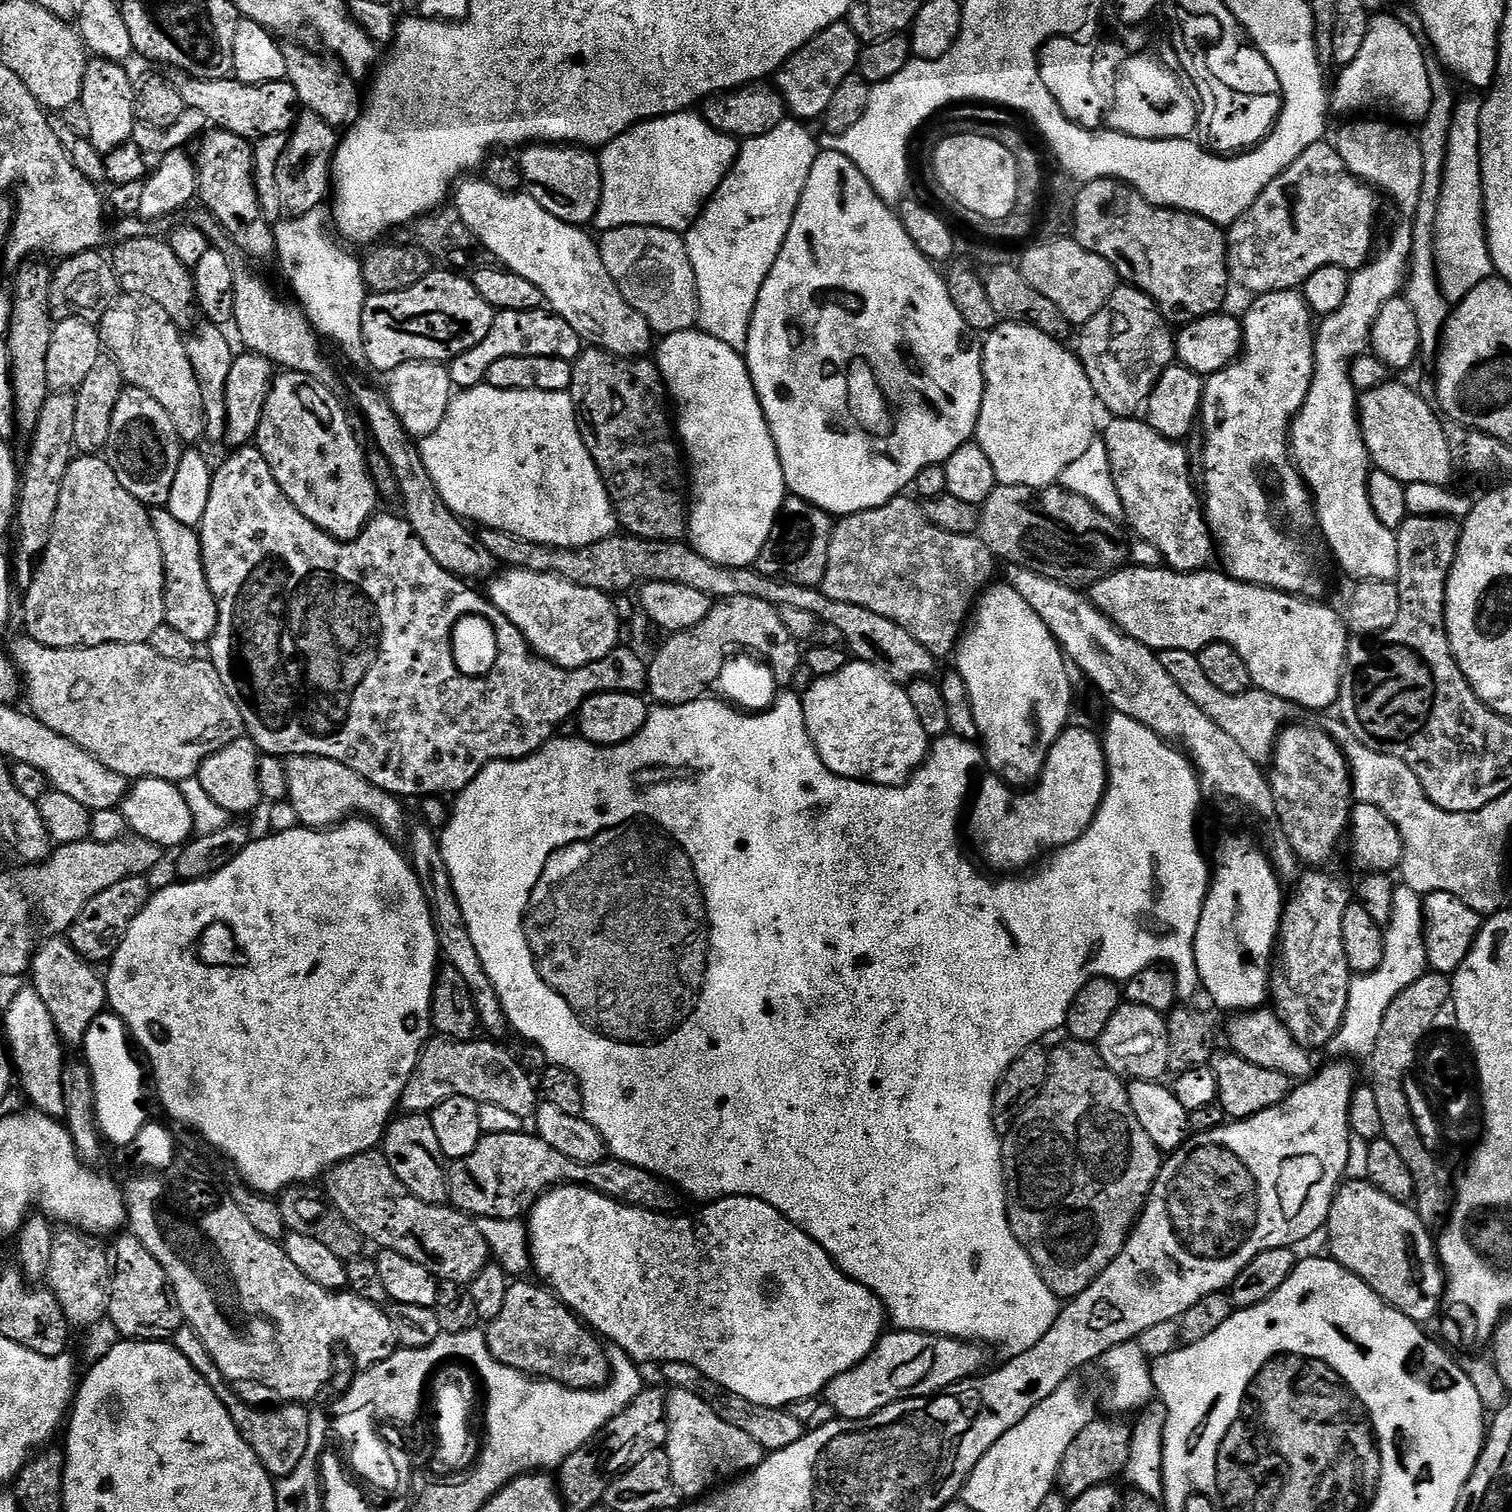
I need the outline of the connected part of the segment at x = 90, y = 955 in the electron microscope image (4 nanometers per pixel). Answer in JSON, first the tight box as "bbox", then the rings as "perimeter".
{"bbox":[66,876,154,962],"perimeter":[[[143,876],[126,878],[122,882],[118,882],[118,886],[110,886],[110,890],[102,890],[102,894],[98,894],[98,898],[90,898],[90,902],[86,902],[82,914],[78,914],[74,926],[69,928],[66,933],[68,943],[83,960],[89,962],[111,961],[118,946],[122,946],[122,938],[126,938],[134,918],[138,918],[138,914],[146,907],[153,895],[154,888],[151,888],[147,884],[148,882]]]}

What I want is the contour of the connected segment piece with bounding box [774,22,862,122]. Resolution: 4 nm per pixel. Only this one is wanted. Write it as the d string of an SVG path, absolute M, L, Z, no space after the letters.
M846 22L826 26L802 50L791 56L774 74L774 87L784 100L785 109L801 122L819 121L834 98L834 90L857 71L862 41Z

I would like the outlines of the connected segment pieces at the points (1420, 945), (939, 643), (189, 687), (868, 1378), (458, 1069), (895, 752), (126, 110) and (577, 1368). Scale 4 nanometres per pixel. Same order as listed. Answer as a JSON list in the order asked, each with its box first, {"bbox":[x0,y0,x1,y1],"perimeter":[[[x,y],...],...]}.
[{"bbox":[1340,887,1429,1050],"perimeter":[[[1397,887],[1394,894],[1392,916],[1388,919],[1384,932],[1384,957],[1382,966],[1373,972],[1353,975],[1348,982],[1346,1010],[1340,1029],[1344,1031],[1341,1049],[1350,1050],[1359,1044],[1371,1046],[1378,1038],[1382,1018],[1390,1002],[1418,978],[1429,971],[1428,951],[1424,945],[1424,905],[1421,893],[1409,888]]]},{"bbox":[822,494,998,657],"perimeter":[[[901,494],[889,504],[843,517],[839,521],[834,540],[837,545],[844,544],[844,561],[837,572],[836,569],[830,570],[824,575],[822,590],[830,598],[874,610],[874,614],[882,614],[882,618],[898,622],[898,626],[926,645],[933,656],[951,657],[957,651],[980,597],[993,583],[992,575],[996,572],[998,560],[979,535],[963,536],[939,528],[930,520],[927,511],[915,504],[915,499],[907,500],[906,497]]]},{"bbox":[10,634,245,782],"perimeter":[[[20,634],[20,637],[13,642],[12,648],[10,647],[10,659],[27,679],[28,676],[30,678],[30,684],[28,686],[27,683],[26,686],[29,704],[27,704],[27,707],[31,709],[34,715],[46,726],[50,726],[50,730],[68,736],[76,744],[84,747],[87,752],[93,752],[106,766],[110,766],[115,772],[129,778],[152,777],[173,782],[193,779],[199,773],[200,767],[204,765],[204,761],[209,760],[216,752],[220,752],[245,735],[244,716],[240,713],[239,706],[232,701],[227,686],[224,685],[226,683],[225,677],[220,676],[214,665],[204,658],[172,660],[163,652],[157,652],[151,643],[103,644],[89,648],[47,648],[36,640],[30,639],[28,635]]]},{"bbox":[823,1330,985,1420],"perimeter":[[[888,1330],[880,1337],[880,1341],[870,1350],[870,1354],[861,1364],[838,1374],[828,1387],[824,1389],[823,1399],[828,1399],[828,1404],[833,1408],[835,1415],[842,1420],[865,1420],[878,1410],[890,1406],[899,1400],[935,1396],[937,1392],[946,1392],[964,1380],[971,1380],[985,1371],[985,1349],[976,1342],[952,1340],[949,1336],[931,1336],[928,1332],[902,1332]]]},{"bbox":[399,1038,538,1121],"perimeter":[[[488,1038],[474,1040],[429,1039],[418,1058],[414,1074],[410,1074],[410,1082],[406,1082],[406,1090],[402,1094],[399,1107],[405,1113],[423,1112],[430,1114],[446,1098],[461,1096],[462,1098],[470,1098],[478,1105],[489,1104],[490,1106],[501,1107],[503,1110],[510,1111],[511,1114],[516,1114],[522,1121],[535,1117],[538,1103],[537,1085],[534,1083],[533,1077],[532,1080],[528,1077],[523,1066],[506,1049],[500,1047],[504,1046]]]},{"bbox":[803,662,930,786],"perimeter":[[[850,662],[842,670],[838,670],[838,674],[830,674],[822,676],[811,681],[813,684],[809,686],[808,693],[803,693],[804,717],[806,718],[806,726],[810,738],[814,742],[814,746],[818,750],[818,754],[822,758],[822,762],[827,768],[838,774],[839,776],[849,776],[852,780],[866,780],[874,784],[883,784],[885,786],[896,786],[905,778],[911,777],[912,773],[920,767],[928,758],[930,751],[930,737],[928,729],[924,727],[924,723],[920,720],[918,710],[912,701],[912,693],[901,681],[893,680],[883,667],[876,662]]]},{"bbox":[78,58,138,154],"perimeter":[[[99,58],[89,59],[86,66],[86,78],[82,78],[82,94],[78,105],[84,111],[84,120],[88,123],[86,135],[101,154],[129,143],[132,131],[138,122],[135,114],[135,94],[132,89],[133,77],[128,76],[124,64]]]},{"bbox":[486,1282,612,1392],"perimeter":[[[524,1282],[509,1283],[502,1311],[498,1314],[498,1318],[494,1318],[487,1325],[486,1339],[493,1358],[502,1366],[513,1368],[516,1372],[525,1373],[532,1378],[552,1380],[563,1388],[577,1388],[590,1392],[593,1388],[604,1387],[612,1378],[612,1367],[608,1361],[605,1345],[585,1327],[571,1308],[567,1308],[560,1301],[555,1292],[539,1283],[536,1283],[537,1285],[520,1283]]]}]

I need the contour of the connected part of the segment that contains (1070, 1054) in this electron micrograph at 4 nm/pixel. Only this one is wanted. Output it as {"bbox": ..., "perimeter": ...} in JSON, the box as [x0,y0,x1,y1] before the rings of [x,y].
{"bbox":[1000,1038,1162,1298],"perimeter":[[[1071,1038],[1065,1039],[1065,1041],[1065,1044],[1051,1049],[1048,1058],[1048,1073],[1043,1086],[1040,1087],[1040,1093],[1020,1111],[1020,1117],[1013,1122],[1011,1128],[1003,1133],[1000,1145],[1004,1189],[1008,1195],[1008,1221],[1012,1227],[1012,1233],[1017,1242],[1024,1247],[1026,1254],[1030,1254],[1038,1274],[1042,1274],[1042,1282],[1046,1282],[1046,1286],[1050,1286],[1050,1290],[1057,1298],[1071,1298],[1082,1294],[1082,1290],[1086,1290],[1090,1286],[1090,1282],[1097,1280],[1102,1274],[1102,1270],[1106,1270],[1106,1266],[1110,1266],[1110,1262],[1114,1262],[1114,1258],[1118,1258],[1122,1246],[1128,1241],[1128,1235],[1132,1233],[1133,1226],[1140,1218],[1140,1211],[1144,1209],[1144,1204],[1158,1178],[1162,1163],[1160,1149],[1154,1146],[1150,1134],[1146,1134],[1146,1130],[1142,1130],[1142,1122],[1138,1122],[1138,1118],[1134,1118],[1134,1110],[1130,1110],[1125,1081],[1104,1065],[1099,1047],[1095,1043],[1087,1044]]]}

